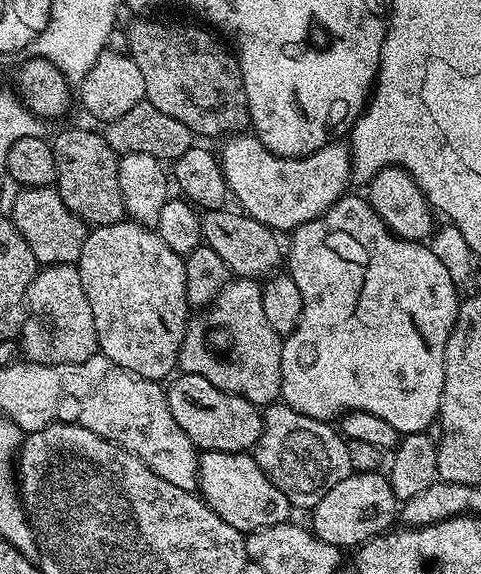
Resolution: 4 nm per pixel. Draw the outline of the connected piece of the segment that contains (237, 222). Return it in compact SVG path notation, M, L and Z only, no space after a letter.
M230 207L208 209L201 214L202 239L212 247L220 259L230 268L231 274L238 279L265 279L279 268L284 261L284 245L278 242L279 234L264 223L252 219L247 213L235 211Z

